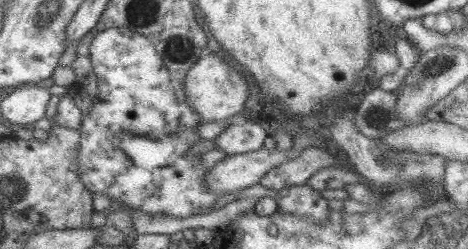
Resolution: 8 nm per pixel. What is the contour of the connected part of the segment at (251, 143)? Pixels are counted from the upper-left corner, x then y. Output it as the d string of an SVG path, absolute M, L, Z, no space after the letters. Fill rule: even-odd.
M250 120L230 124L216 139L215 146L228 156L258 151L264 147L268 133Z

